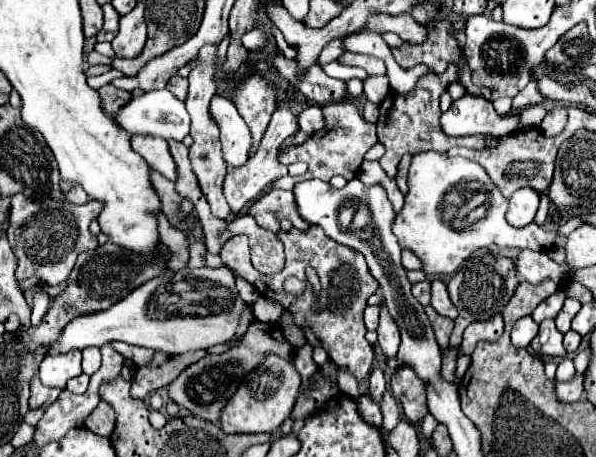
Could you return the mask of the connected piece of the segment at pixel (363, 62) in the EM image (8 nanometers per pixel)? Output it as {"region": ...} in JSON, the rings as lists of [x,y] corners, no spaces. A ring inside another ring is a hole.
{"region":[[[343,53],[337,59],[341,65],[355,65],[365,69],[369,75],[385,75],[385,63],[377,57],[369,57],[369,55],[361,55],[361,53]]]}

